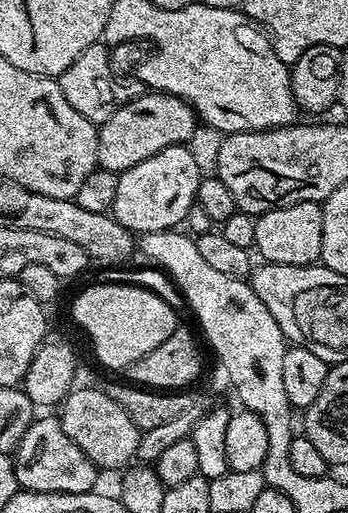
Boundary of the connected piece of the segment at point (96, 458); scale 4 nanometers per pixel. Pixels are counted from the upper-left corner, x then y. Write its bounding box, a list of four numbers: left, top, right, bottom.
[57,387,141,470]

